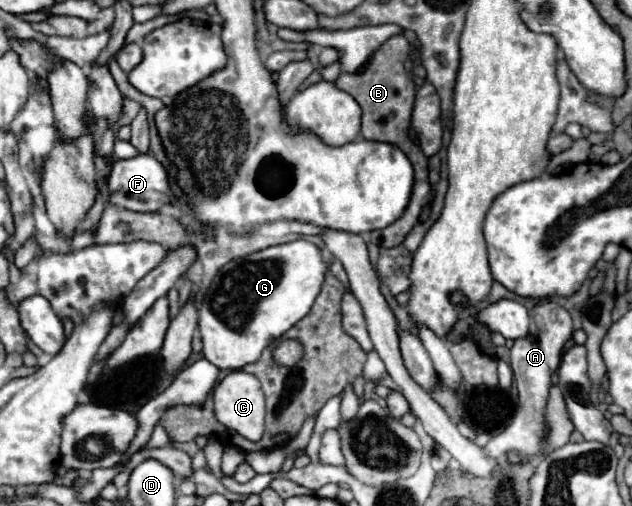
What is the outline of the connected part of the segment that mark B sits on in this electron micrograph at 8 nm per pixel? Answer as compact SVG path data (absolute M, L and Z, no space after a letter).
M393 36L389 38L371 58L369 62L353 74L341 74L333 86L351 94L357 104L363 110L361 116L361 136L365 140L383 140L389 144L399 146L407 158L413 164L415 170L415 184L413 184L413 192L411 192L411 200L403 212L403 216L399 220L395 220L391 226L383 228L383 230L373 230L369 234L369 242L381 246L381 248L393 248L399 246L405 236L413 230L413 226L419 220L421 210L431 202L433 192L431 192L431 184L427 178L427 156L423 154L423 150L409 138L409 120L411 120L411 110L413 110L413 98L415 98L415 84L411 82L409 74L405 72L405 60L409 56L409 42L405 40L405 36Z

